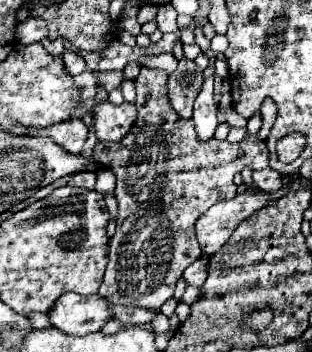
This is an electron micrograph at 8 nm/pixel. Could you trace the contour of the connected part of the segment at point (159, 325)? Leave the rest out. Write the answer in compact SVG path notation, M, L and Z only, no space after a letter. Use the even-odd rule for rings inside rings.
M156 311L154 319L152 319L148 325L152 327L154 333L164 333L164 331L170 329L170 325L168 325L168 317L166 317L162 311Z

